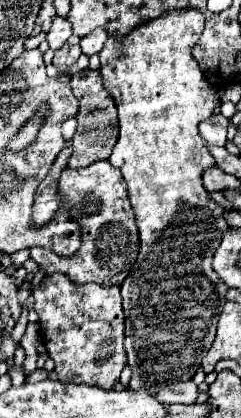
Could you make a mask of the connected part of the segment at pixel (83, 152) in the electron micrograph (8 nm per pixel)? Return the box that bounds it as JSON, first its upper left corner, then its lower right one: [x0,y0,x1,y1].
[68,71,118,169]

